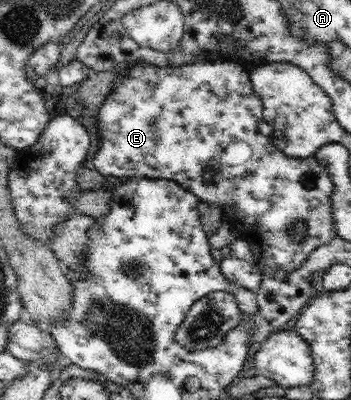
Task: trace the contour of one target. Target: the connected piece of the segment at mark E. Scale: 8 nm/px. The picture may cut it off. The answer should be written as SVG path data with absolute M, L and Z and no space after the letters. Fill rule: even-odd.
M203 58L178 66L167 65L137 65L130 70L123 70L112 83L109 95L107 95L102 105L96 108L94 116L98 131L100 133L101 145L99 145L97 153L95 153L94 163L95 169L108 178L128 179L149 178L149 179L167 179L176 181L183 189L190 191L196 195L200 201L204 201L209 205L216 205L224 212L224 217L231 224L230 227L239 235L239 239L243 239L248 243L254 257L254 264L262 271L265 269L274 269L275 271L295 271L299 269L310 253L320 245L326 244L331 238L330 230L333 228L333 220L331 213L331 192L333 182L327 173L327 170L317 161L314 156L306 158L291 158L283 151L279 150L269 136L262 135L259 132L259 123L264 121L263 102L261 98L253 90L251 85L250 71L245 70L245 66L239 62L229 61L221 58ZM304 221L306 225L306 236L300 241L293 240L293 227L295 223Z

